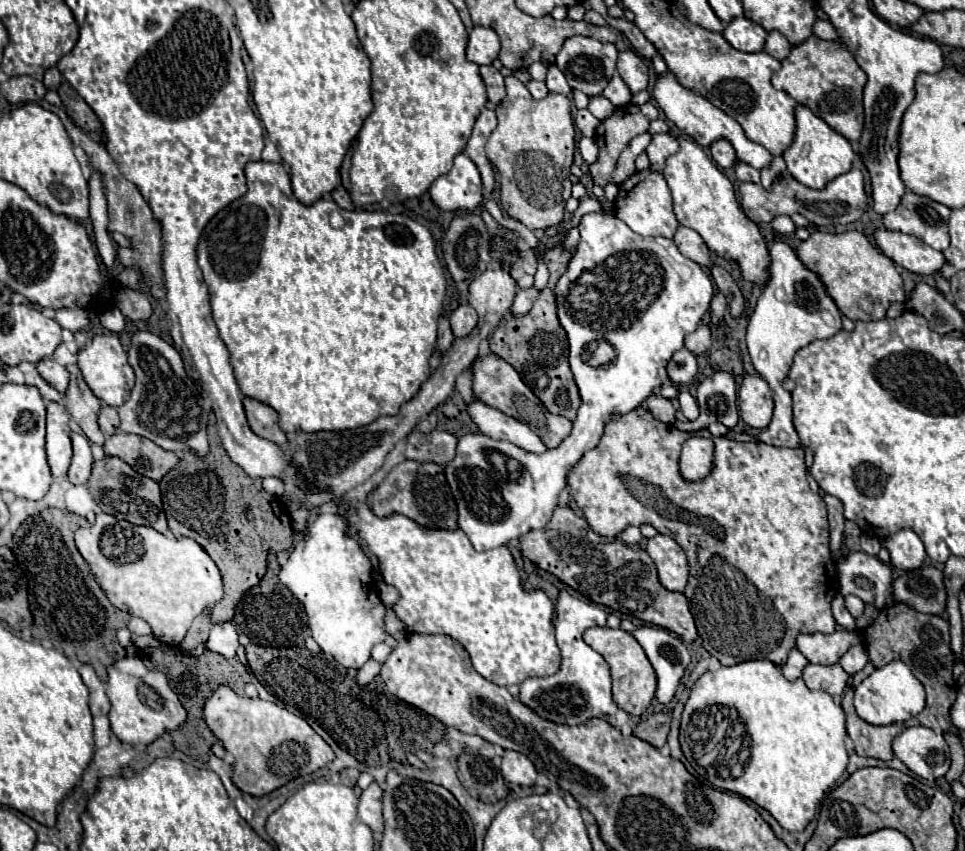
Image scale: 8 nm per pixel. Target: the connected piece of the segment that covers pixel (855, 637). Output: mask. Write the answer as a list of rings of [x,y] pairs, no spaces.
[[[835,631],[835,633],[799,633],[797,649],[815,663],[833,665],[843,657],[843,653],[855,643],[861,641],[861,633],[855,631]]]

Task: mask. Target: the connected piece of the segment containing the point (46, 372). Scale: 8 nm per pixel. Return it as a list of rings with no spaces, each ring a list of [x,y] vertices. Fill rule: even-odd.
[[[41,359],[35,367],[37,367],[39,375],[41,375],[49,385],[53,385],[55,389],[59,389],[59,393],[65,393],[65,391],[67,391],[69,373],[67,373],[65,367],[61,367],[59,363],[55,363],[55,361],[51,361],[51,359]]]

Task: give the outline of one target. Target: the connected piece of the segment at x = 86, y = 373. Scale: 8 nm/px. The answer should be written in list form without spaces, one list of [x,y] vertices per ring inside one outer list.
[[[95,335],[85,347],[77,351],[77,365],[81,369],[85,383],[95,393],[95,397],[99,397],[103,403],[111,407],[123,405],[135,377],[133,377],[131,365],[127,363],[127,353],[123,351],[117,335]]]

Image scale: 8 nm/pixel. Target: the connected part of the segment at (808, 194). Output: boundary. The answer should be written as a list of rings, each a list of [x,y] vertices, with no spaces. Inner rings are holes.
[[[851,169],[839,175],[837,179],[827,183],[827,187],[821,191],[813,191],[801,185],[799,181],[795,181],[793,177],[787,177],[787,185],[773,183],[771,191],[765,191],[761,185],[755,185],[755,183],[739,183],[739,195],[741,195],[743,213],[757,225],[759,221],[769,223],[775,215],[793,215],[793,213],[801,213],[817,227],[847,225],[847,223],[857,221],[865,213],[867,203],[869,203],[867,193],[865,193],[865,177],[859,169]]]

